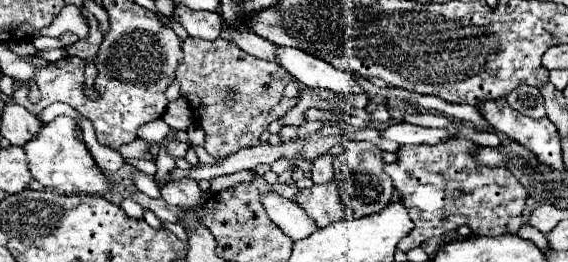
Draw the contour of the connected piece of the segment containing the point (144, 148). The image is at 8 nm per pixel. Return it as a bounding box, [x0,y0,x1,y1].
[119,139,155,161]

